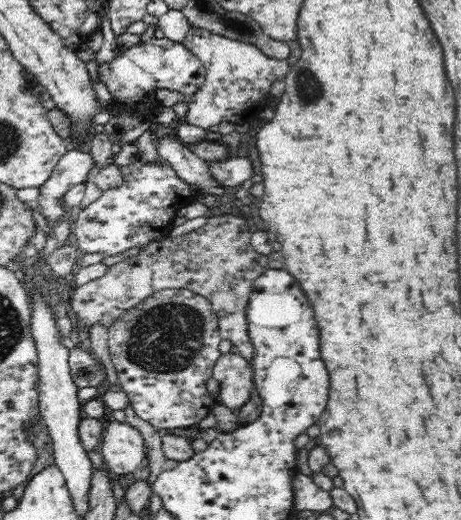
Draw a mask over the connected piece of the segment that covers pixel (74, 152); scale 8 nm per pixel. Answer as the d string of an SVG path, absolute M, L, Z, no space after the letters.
M77 149L67 150L52 171L51 177L43 185L38 186L36 208L49 226L47 237L51 233L54 235L54 227L70 215L67 206L63 204L65 193L74 185L85 183L91 167L93 159L90 153Z

